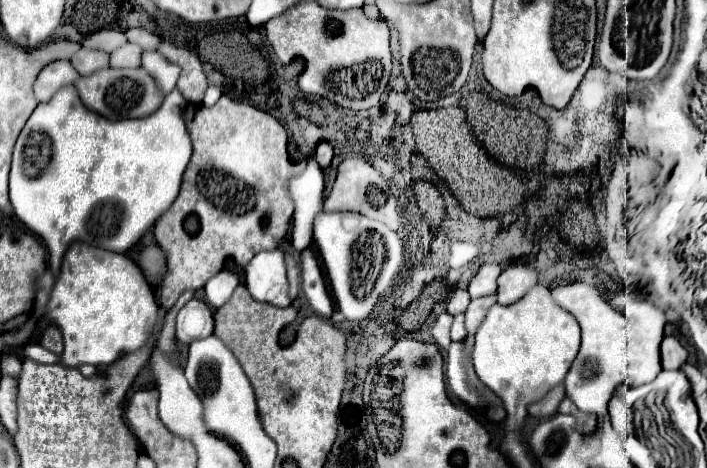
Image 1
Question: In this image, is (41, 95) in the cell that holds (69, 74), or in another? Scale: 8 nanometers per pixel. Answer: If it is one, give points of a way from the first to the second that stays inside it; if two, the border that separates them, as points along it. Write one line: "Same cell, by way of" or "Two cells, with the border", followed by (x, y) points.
Same cell, by way of (55, 80)

